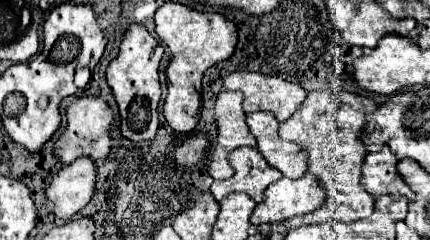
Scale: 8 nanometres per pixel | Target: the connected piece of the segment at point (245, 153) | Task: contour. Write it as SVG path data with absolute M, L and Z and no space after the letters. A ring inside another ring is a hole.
M238 147L228 157L230 165L234 167L234 175L224 181L214 181L210 191L216 201L222 201L234 191L242 191L250 195L256 203L264 201L264 191L270 183L278 181L282 173L268 165L262 153L254 147Z

